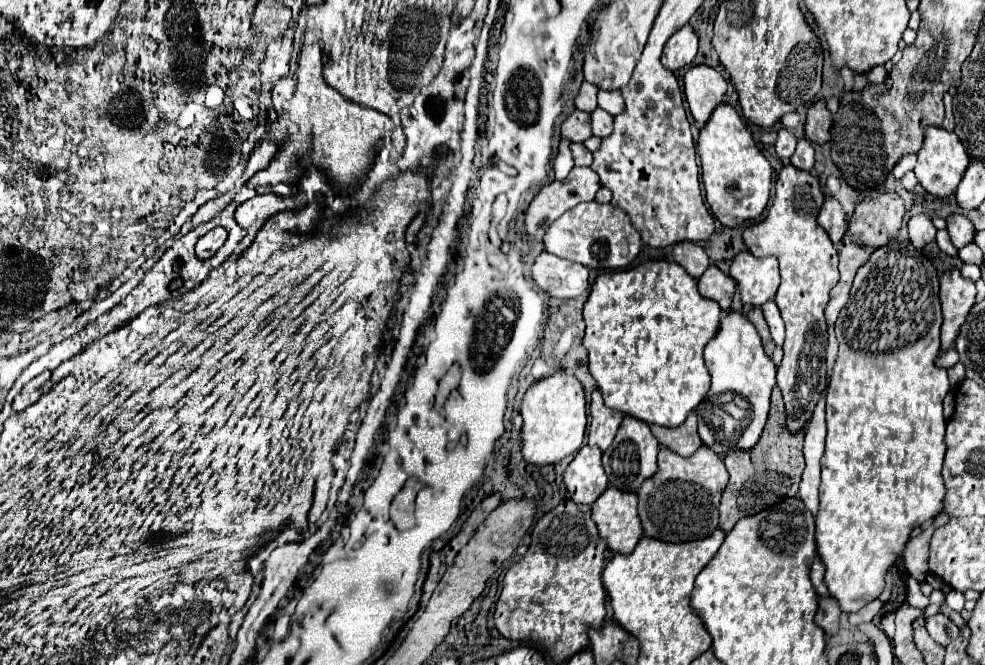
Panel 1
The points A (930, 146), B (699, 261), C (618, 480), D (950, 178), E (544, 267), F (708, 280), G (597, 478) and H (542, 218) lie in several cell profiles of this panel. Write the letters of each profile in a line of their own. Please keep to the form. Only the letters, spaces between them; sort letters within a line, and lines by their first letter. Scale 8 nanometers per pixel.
A D
B
C
E
F
G
H

